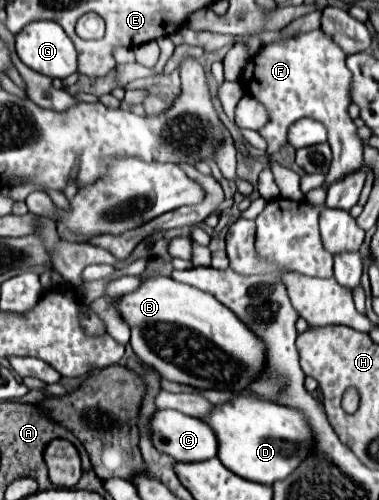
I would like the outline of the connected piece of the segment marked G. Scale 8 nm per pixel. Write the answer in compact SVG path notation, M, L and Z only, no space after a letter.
M32 22L20 34L16 34L16 52L20 60L50 78L66 78L76 72L76 48L66 32L56 22Z

